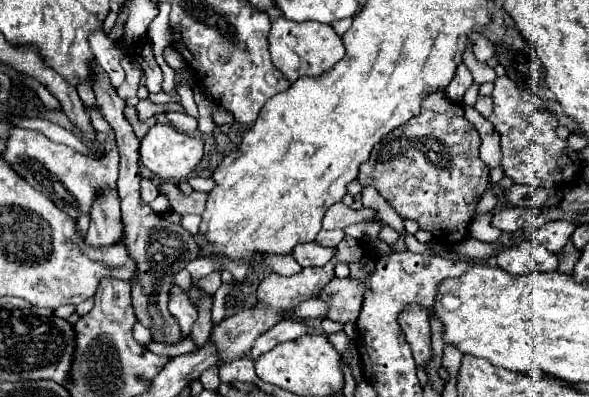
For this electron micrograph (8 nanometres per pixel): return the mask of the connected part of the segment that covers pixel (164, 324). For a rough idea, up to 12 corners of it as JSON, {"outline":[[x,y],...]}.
{"outline":[[108,74],[92,90],[120,152],[132,306],[156,342],[176,342],[174,274],[200,256],[192,234],[140,200],[140,140]]}

